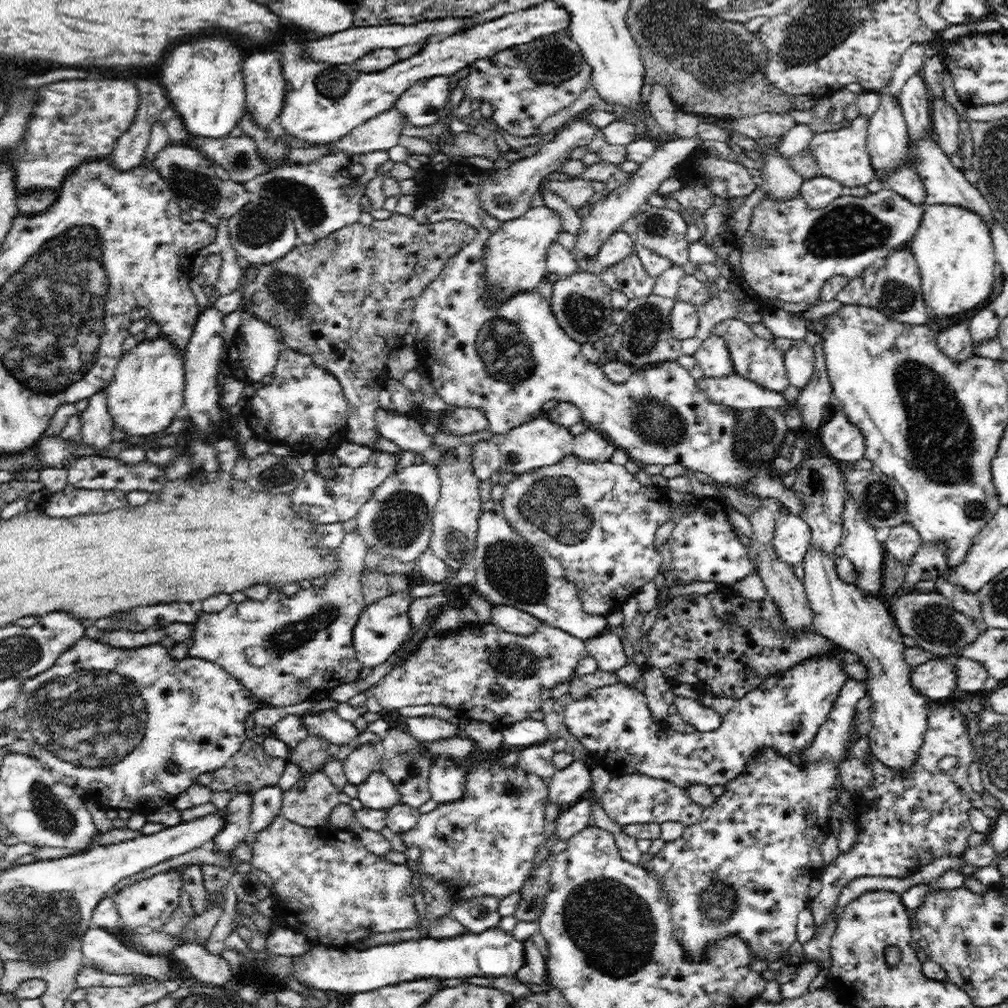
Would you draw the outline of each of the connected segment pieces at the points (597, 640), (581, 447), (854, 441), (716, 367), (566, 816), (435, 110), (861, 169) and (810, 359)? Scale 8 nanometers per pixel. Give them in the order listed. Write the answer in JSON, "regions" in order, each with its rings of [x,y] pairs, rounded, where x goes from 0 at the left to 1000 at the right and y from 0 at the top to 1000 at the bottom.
{"regions":[[[[602,626],[579,637],[582,638],[583,652],[591,654],[597,666],[615,665],[623,659],[624,645],[619,646],[615,632],[609,628]]],[[[588,425],[568,435],[568,450],[579,458],[603,458],[611,446],[611,441]]],[[[825,405],[823,415],[813,423],[813,430],[820,450],[836,463],[844,463],[857,454],[857,432],[834,405]]],[[[704,332],[688,351],[698,374],[722,373],[728,369],[727,357],[717,335]]],[[[582,791],[571,796],[570,799],[560,801],[551,813],[549,827],[553,833],[563,833],[579,823],[586,812],[586,802],[586,795]]],[[[430,76],[416,80],[399,92],[391,102],[400,113],[402,121],[409,125],[430,125],[442,115],[442,101],[446,97],[444,76]]],[[[847,113],[844,115],[843,123],[837,122],[832,129],[810,132],[805,140],[803,149],[810,158],[813,173],[832,181],[838,189],[851,185],[860,185],[861,181],[869,176],[867,162],[863,161],[864,151],[860,147],[861,123],[862,116]]],[[[797,336],[788,338],[778,351],[778,361],[784,381],[793,386],[798,385],[804,379],[809,367],[807,345]]]]}

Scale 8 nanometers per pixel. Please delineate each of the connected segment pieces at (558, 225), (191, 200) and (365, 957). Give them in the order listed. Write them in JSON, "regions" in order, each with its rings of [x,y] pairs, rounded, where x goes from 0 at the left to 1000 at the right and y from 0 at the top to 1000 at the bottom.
{"regions":[[[[539,203],[526,206],[516,216],[499,220],[487,231],[480,243],[481,266],[477,270],[478,282],[482,284],[481,302],[485,306],[494,306],[512,292],[533,288],[537,277],[544,273],[541,252],[544,245],[553,238],[556,229],[559,229],[559,224],[553,210]]],[[[170,142],[154,155],[152,165],[157,173],[172,188],[175,196],[183,198],[188,206],[209,210],[218,217],[226,218],[252,196],[252,192],[244,188],[240,182],[218,178],[212,171],[212,163],[200,154],[192,142]]],[[[495,920],[480,923],[480,925],[458,927],[450,931],[417,931],[403,933],[397,936],[379,937],[363,941],[334,940],[328,938],[311,938],[302,946],[290,949],[292,960],[290,968],[297,976],[302,976],[304,981],[312,980],[317,983],[329,983],[341,987],[353,987],[389,978],[398,974],[407,974],[419,970],[459,970],[470,968],[484,968],[494,970],[496,968],[509,968],[521,958],[520,936],[513,933],[507,926],[499,924]]]]}

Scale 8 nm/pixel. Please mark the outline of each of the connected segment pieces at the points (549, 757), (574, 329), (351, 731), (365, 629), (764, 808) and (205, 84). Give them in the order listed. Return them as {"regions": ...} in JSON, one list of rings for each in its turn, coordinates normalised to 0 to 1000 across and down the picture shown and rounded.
{"regions":[[[[544,735],[514,743],[515,752],[512,760],[518,762],[524,768],[531,768],[541,774],[545,774],[553,765],[549,758],[552,748],[550,740]]],[[[575,269],[552,280],[545,300],[558,327],[562,328],[567,337],[579,343],[602,332],[601,325],[607,321],[605,290],[606,288],[594,276],[594,273]]],[[[333,704],[319,705],[306,708],[300,711],[306,728],[317,729],[325,733],[329,740],[341,740],[358,728],[358,725],[347,715],[340,714]]],[[[403,585],[364,600],[352,622],[349,635],[352,637],[353,653],[361,662],[370,664],[377,661],[387,651],[391,651],[401,641],[401,637],[405,637],[409,627],[405,603],[409,596],[409,592]]],[[[841,673],[837,677],[836,685],[825,700],[824,707],[821,708],[820,715],[810,727],[809,735],[802,743],[794,749],[794,758],[787,758],[782,755],[775,755],[769,752],[768,747],[762,746],[760,751],[754,751],[749,758],[744,758],[741,763],[732,771],[722,776],[718,787],[710,792],[710,796],[702,802],[698,802],[696,813],[681,820],[679,827],[671,833],[661,835],[660,839],[650,847],[645,853],[639,855],[639,861],[647,866],[656,878],[656,889],[660,890],[661,897],[664,898],[664,909],[666,910],[668,930],[675,936],[677,941],[684,945],[688,953],[701,953],[700,942],[705,938],[712,937],[713,934],[720,933],[721,930],[732,930],[739,935],[743,944],[747,946],[749,952],[756,952],[761,955],[769,955],[772,950],[784,950],[782,940],[790,935],[790,919],[792,919],[792,910],[795,903],[802,901],[805,891],[802,889],[804,875],[810,873],[818,859],[816,849],[814,848],[813,838],[823,829],[823,799],[831,794],[831,785],[835,783],[836,778],[832,769],[831,760],[833,756],[841,754],[843,742],[845,742],[844,728],[848,724],[847,709],[850,696],[860,690],[858,688],[857,676]]],[[[198,38],[198,42],[169,48],[161,62],[159,77],[187,131],[200,137],[218,138],[228,136],[228,131],[237,125],[244,108],[242,57],[226,38]]]]}

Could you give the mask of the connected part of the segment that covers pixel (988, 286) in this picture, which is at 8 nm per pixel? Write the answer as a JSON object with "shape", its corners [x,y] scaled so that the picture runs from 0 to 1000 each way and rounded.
{"shape":[[[920,203],[916,218],[900,246],[910,260],[916,298],[925,304],[925,315],[946,317],[980,304],[989,260],[982,227],[968,211],[951,204]]]}

